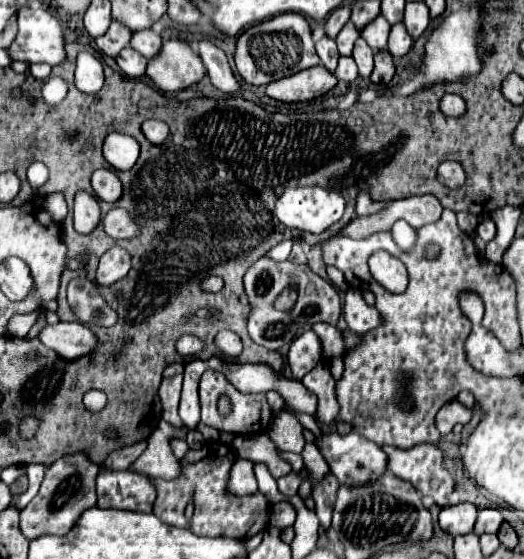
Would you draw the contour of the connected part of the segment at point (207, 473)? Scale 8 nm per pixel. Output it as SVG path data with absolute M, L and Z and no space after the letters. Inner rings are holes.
M205 443L199 451L189 451L185 455L185 459L181 461L181 477L173 479L173 481L163 481L163 479L153 479L155 487L157 487L157 499L155 499L155 507L153 513L165 521L167 525L177 525L177 527L185 527L191 529L195 535L203 535L203 537L235 537L235 539L249 539L253 535L257 535L265 525L267 525L267 499L261 493L249 495L249 497L229 497L225 493L225 477L233 465L235 453L231 447L223 445L223 443ZM189 499L195 499L195 513L191 523L185 521L185 505Z

